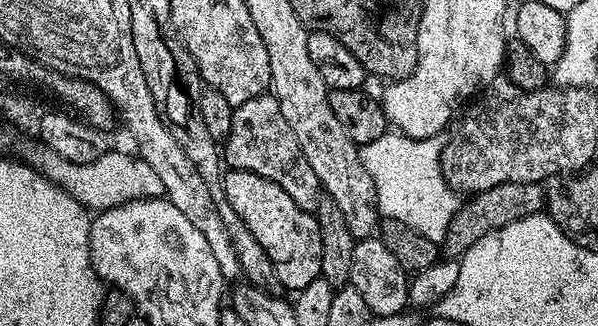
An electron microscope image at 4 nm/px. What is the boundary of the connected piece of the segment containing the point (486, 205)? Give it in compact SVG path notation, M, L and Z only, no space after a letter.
M505 182L504 184L496 184L487 190L480 190L477 194L469 195L459 205L456 216L452 216L452 224L446 230L446 239L440 244L445 257L447 254L448 257L454 258L453 260L461 259L462 254L468 252L468 248L472 248L472 244L476 244L476 240L488 236L488 232L492 232L496 228L504 228L504 224L512 224L524 216L539 213L543 209L545 200L546 191L537 182Z

